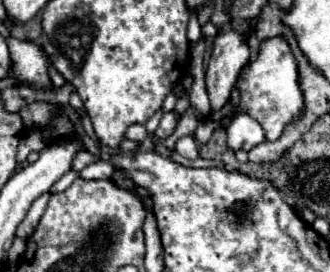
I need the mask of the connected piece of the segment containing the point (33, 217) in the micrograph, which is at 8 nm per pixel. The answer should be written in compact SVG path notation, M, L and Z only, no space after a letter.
M44 193L42 197L38 197L38 199L32 203L32 207L28 209L24 221L22 221L22 223L18 225L18 229L16 229L16 235L18 235L20 239L28 239L30 233L36 229L36 225L38 225L38 221L40 221L42 213L44 213L44 209L46 209L48 199L50 199L50 195Z

